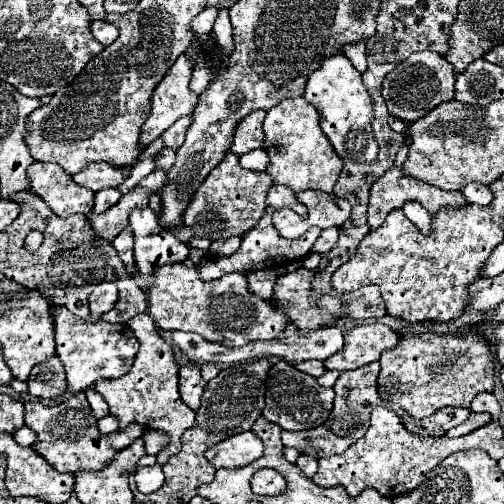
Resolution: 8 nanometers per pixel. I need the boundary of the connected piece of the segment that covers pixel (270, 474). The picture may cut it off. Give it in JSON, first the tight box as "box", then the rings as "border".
{"box":[251,468,287,496],"border":[[[263,468],[253,474],[251,478],[251,488],[257,494],[267,494],[267,496],[277,496],[283,494],[287,488],[287,480],[273,468]]]}

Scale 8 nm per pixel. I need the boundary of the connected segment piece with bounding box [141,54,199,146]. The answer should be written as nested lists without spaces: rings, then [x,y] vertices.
[[[185,54],[177,58],[165,78],[151,94],[151,114],[141,128],[141,144],[149,146],[157,140],[177,118],[189,116],[195,110],[199,96],[189,88],[193,64]]]

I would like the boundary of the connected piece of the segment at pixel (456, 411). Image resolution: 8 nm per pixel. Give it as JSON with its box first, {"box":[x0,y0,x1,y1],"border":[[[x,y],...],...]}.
{"box":[391,406,471,436],"border":[[[391,406],[391,408],[397,412],[403,426],[417,436],[443,436],[449,428],[463,424],[471,412],[469,408],[445,408],[445,410],[437,410],[437,414],[431,414],[429,418],[413,420],[405,416],[405,410],[401,410],[399,406]]]}

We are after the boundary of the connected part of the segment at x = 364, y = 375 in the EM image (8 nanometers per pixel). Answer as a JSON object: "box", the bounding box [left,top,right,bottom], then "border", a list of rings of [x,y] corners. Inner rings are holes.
{"box":[281,362,385,458],"border":[[[371,362],[369,366],[363,366],[359,370],[347,370],[347,372],[343,372],[337,378],[335,386],[333,386],[333,390],[335,390],[335,406],[333,406],[331,416],[327,418],[327,422],[323,422],[315,430],[283,432],[281,434],[283,446],[291,446],[291,448],[299,450],[301,454],[309,454],[313,458],[323,458],[323,456],[345,452],[355,442],[355,432],[359,432],[359,434],[365,432],[371,410],[385,404],[379,398],[379,394],[377,394],[375,382],[367,382],[371,378],[377,378],[377,374],[379,374],[379,362]],[[345,378],[349,378],[349,380],[345,380]]]}

